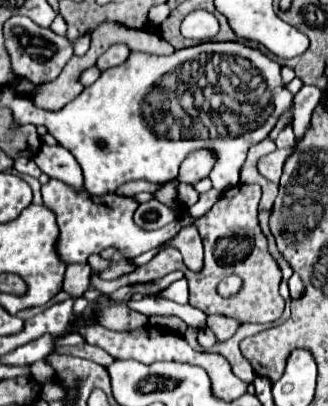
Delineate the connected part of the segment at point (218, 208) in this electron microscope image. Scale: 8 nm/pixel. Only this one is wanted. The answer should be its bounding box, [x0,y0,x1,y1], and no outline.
[90,183,284,323]

